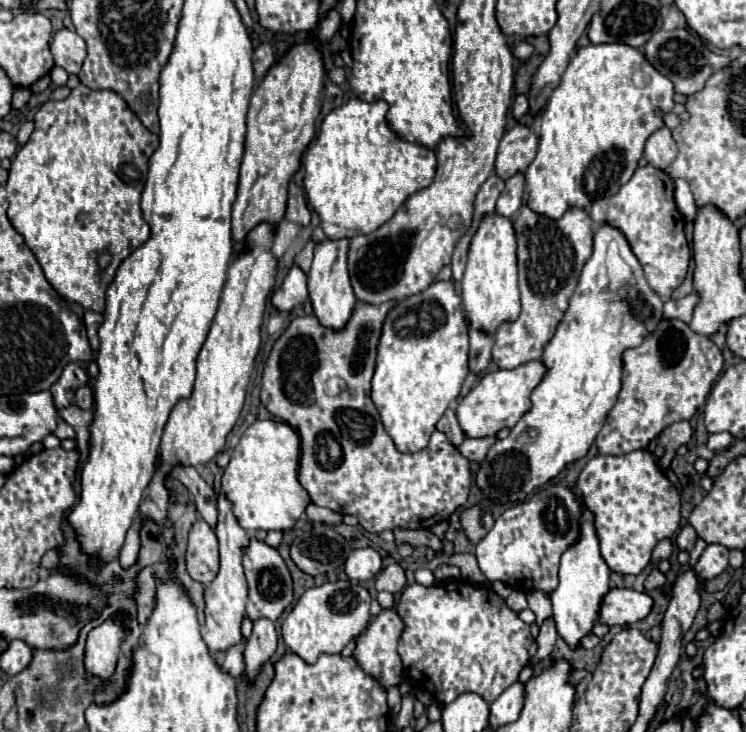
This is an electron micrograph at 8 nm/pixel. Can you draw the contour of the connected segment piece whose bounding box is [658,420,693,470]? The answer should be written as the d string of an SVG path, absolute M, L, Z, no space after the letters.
M687 420L675 422L675 424L667 426L667 430L663 430L663 434L659 436L659 442L665 446L665 454L658 461L662 470L669 468L677 448L681 444L687 444L691 440L691 436L693 436L693 428Z

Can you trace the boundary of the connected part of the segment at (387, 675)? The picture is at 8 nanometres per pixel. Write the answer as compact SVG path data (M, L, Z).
M381 610L381 614L375 616L375 620L365 628L365 632L355 638L357 640L355 650L353 650L355 662L363 668L365 674L375 678L385 690L401 684L403 664L397 654L397 640L401 636L401 632L403 632L403 622L401 622L399 614L395 610Z

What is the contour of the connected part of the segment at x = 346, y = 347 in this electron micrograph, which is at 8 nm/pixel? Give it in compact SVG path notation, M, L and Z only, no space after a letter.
M385 302L385 304L357 304L357 308L351 314L351 320L347 322L347 326L339 332L325 328L317 322L315 316L299 316L295 318L287 330L279 336L279 340L273 344L273 350L265 362L263 368L263 382L261 382L261 402L263 406L277 418L281 418L285 424L289 424L301 438L301 462L299 462L299 484L309 492L309 498L323 508L331 508L335 512L341 514L353 514L359 518L359 524L367 530L367 532L383 532L383 530L393 530L393 528L431 528L441 520L447 520L455 510L459 510L465 502L467 502L467 494L469 494L469 486L471 486L471 472L469 472L469 460L463 458L463 454L449 442L449 438L443 432L433 432L429 444L415 452L415 454L401 454L395 450L393 440L389 438L389 434L383 430L383 424L379 420L379 412L375 408L375 404L371 402L371 376L375 370L375 352L377 352L377 340L381 334L381 324L385 320L385 314L389 312L389 308L395 302Z

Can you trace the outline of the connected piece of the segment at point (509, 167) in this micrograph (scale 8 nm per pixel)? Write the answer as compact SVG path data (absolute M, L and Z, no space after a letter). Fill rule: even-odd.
M515 124L499 142L495 174L501 180L509 180L511 176L525 172L537 154L537 136L521 124Z

